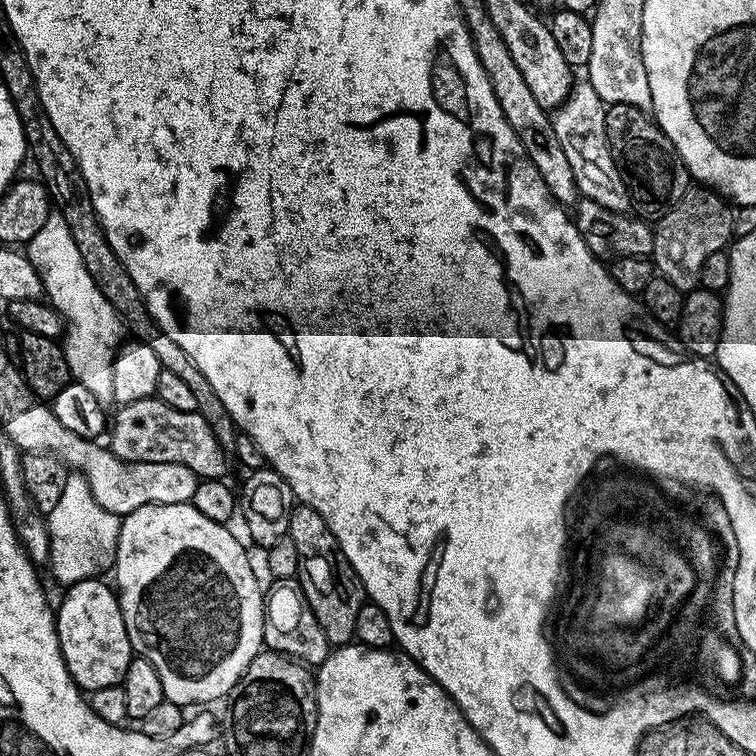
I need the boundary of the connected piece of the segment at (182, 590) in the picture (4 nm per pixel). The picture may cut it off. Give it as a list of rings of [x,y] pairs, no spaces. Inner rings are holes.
[[[191,502],[186,504],[151,504],[134,510],[130,515],[120,521],[120,533],[118,534],[118,546],[116,547],[116,559],[114,561],[114,588],[120,597],[120,609],[122,618],[126,622],[126,634],[132,643],[132,650],[136,656],[145,656],[158,670],[158,678],[162,678],[162,690],[165,701],[187,706],[187,704],[200,704],[196,706],[208,706],[211,700],[223,701],[232,687],[242,678],[242,674],[254,662],[254,658],[264,648],[264,605],[265,593],[260,592],[260,580],[248,561],[248,552],[240,545],[240,540],[231,532],[231,527],[210,522],[206,514],[198,514],[198,510]]]

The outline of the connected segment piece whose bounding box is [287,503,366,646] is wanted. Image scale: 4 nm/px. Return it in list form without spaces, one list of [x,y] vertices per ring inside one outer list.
[[[302,503],[295,505],[287,536],[300,547],[301,561],[298,583],[303,588],[304,596],[307,598],[309,606],[312,607],[314,618],[318,618],[318,626],[322,626],[329,645],[343,646],[353,643],[356,634],[356,623],[358,622],[358,610],[366,603],[366,593],[360,587],[360,580],[356,573],[346,562],[340,563],[341,565],[336,564],[333,568],[328,564],[324,564],[321,568],[316,568],[312,572],[312,564],[308,561],[312,556],[312,552],[307,548],[307,544],[311,542],[312,536],[324,531],[324,519],[314,509]]]

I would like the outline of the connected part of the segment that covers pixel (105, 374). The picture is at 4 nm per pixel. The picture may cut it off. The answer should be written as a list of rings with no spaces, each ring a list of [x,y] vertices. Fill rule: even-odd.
[[[59,214],[46,218],[46,226],[42,226],[42,230],[38,230],[38,234],[34,234],[34,238],[30,238],[26,245],[26,255],[34,270],[38,270],[47,303],[60,313],[66,325],[62,347],[69,377],[75,383],[86,386],[86,390],[90,390],[90,394],[94,394],[100,404],[111,405],[114,394],[114,358],[122,343],[122,321],[114,306],[106,302],[102,290],[98,290],[94,278],[90,278],[90,270],[86,270],[86,262],[82,262],[82,254],[78,254],[78,242],[74,242],[74,234],[70,234],[66,218]]]

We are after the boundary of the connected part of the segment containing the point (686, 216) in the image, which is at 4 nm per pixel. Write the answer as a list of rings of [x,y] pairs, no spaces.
[[[689,186],[686,194],[666,215],[654,224],[654,250],[651,259],[659,275],[674,282],[678,290],[689,293],[700,283],[702,266],[706,258],[715,252],[723,252],[729,247],[732,235],[733,209],[729,201],[719,192],[707,186]]]

